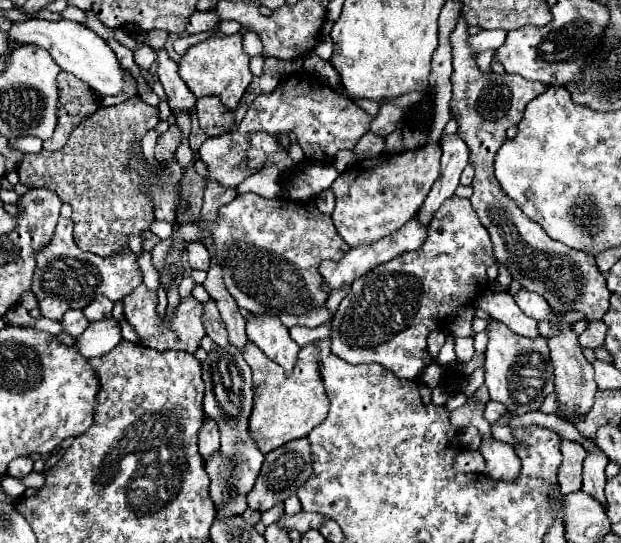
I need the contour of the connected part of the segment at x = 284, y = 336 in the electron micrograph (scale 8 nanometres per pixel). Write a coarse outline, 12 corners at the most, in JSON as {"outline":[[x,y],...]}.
{"outline":[[252,316],[246,334],[286,372],[300,346],[276,316]]}

